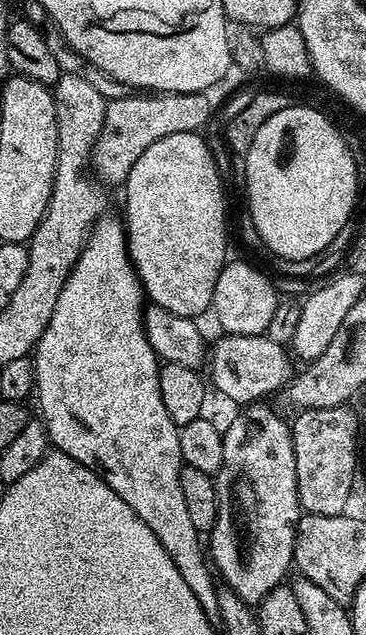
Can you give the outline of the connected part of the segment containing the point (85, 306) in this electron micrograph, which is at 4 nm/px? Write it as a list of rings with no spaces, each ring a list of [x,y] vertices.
[[[101,216],[89,230],[79,259],[67,275],[67,283],[63,283],[63,291],[59,291],[59,299],[55,299],[55,311],[51,311],[51,323],[47,323],[47,327],[37,344],[35,350],[37,371],[35,401],[41,404],[39,417],[45,430],[49,432],[52,448],[56,452],[66,453],[71,459],[83,463],[83,467],[99,474],[107,483],[107,487],[111,487],[111,491],[115,491],[115,495],[119,495],[119,499],[123,499],[123,503],[127,503],[127,507],[131,507],[131,511],[135,511],[135,515],[139,515],[139,519],[143,519],[143,523],[147,523],[147,527],[151,527],[151,531],[155,531],[155,539],[159,539],[159,543],[163,543],[163,551],[167,551],[167,555],[171,555],[171,563],[175,563],[175,567],[179,567],[179,575],[183,575],[183,583],[187,583],[187,587],[191,587],[191,595],[195,595],[195,599],[199,599],[199,607],[203,607],[203,611],[210,619],[217,619],[219,618],[218,586],[216,582],[213,583],[214,574],[211,570],[211,561],[203,548],[202,534],[197,532],[195,523],[191,523],[187,512],[187,502],[183,499],[183,490],[179,488],[179,475],[183,464],[179,451],[179,426],[171,419],[171,415],[167,415],[167,407],[163,407],[163,395],[159,395],[159,379],[157,378],[159,358],[145,334],[145,311],[147,308],[145,289],[141,286],[141,280],[133,266],[133,260],[129,258],[129,242],[125,240],[125,222],[120,216],[109,216]]]

